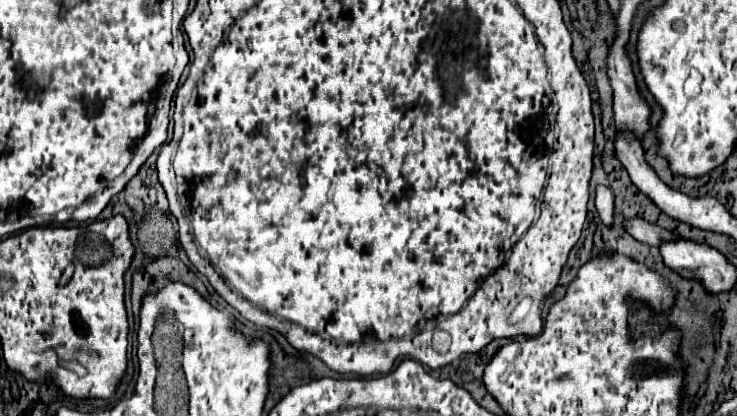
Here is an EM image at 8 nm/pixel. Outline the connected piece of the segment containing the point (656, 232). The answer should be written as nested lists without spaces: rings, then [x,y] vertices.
[[[644,218],[624,220],[622,226],[638,242],[644,242],[644,244],[650,244],[650,246],[660,246],[660,238],[664,238],[664,240],[674,240],[676,238],[672,232],[668,232],[668,230],[656,226],[656,224],[650,224]]]

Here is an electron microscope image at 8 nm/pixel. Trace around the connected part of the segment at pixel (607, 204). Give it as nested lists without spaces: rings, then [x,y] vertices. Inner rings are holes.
[[[598,186],[596,188],[596,210],[604,224],[612,224],[612,208],[614,208],[614,202],[612,202],[610,188]]]

